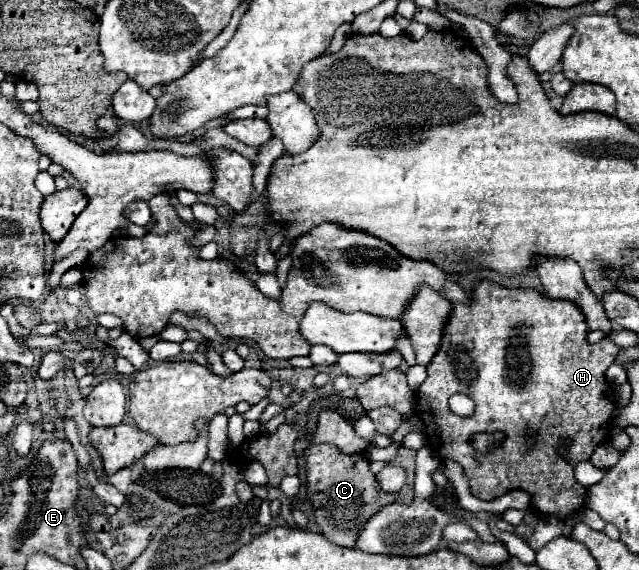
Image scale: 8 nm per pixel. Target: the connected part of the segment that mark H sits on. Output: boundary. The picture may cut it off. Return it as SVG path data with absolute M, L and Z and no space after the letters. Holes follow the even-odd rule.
M478 280L472 288L472 298L470 298L470 304L460 304L460 302L452 302L452 312L450 312L450 318L444 326L444 332L442 332L442 342L440 342L440 348L438 352L434 354L432 362L428 364L428 378L420 384L418 388L418 406L416 406L416 414L418 418L424 422L426 426L426 436L428 436L428 442L432 446L432 450L440 458L452 459L460 466L462 466L466 476L468 477L470 488L472 488L472 494L480 500L494 500L502 494L506 494L508 490L526 490L532 494L532 508L536 512L540 512L542 516L556 516L560 520L566 520L566 516L572 516L574 512L578 512L580 508L584 508L584 502L586 502L586 488L576 480L574 476L574 466L578 462L586 462L590 460L590 454L594 450L594 446L598 446L600 442L604 442L608 438L608 428L610 428L610 418L612 418L612 408L614 408L614 402L608 400L608 394L610 394L610 388L606 384L606 370L608 366L612 364L614 356L620 352L620 348L616 346L608 337L603 338L599 343L588 344L586 340L586 334L588 334L588 324L586 324L586 318L582 316L582 310L572 302L572 300L550 300L548 296L540 294L538 290L532 290L532 288L504 288L500 284L492 284L488 280ZM452 394L466 394L468 398L472 398L474 402L474 414L468 416L468 418L462 418L462 416L456 416L450 406L448 406L448 398ZM502 430L506 436L488 452L476 452L474 448L474 436L478 432L486 432L486 434L494 434ZM562 442L568 442L564 454L558 452L560 444Z

